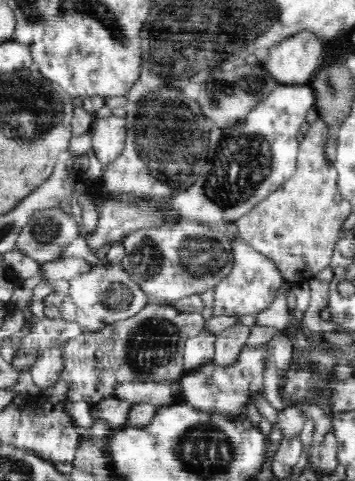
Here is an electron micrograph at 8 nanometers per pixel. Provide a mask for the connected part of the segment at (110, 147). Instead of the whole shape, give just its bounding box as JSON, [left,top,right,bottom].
[92,112,127,167]

